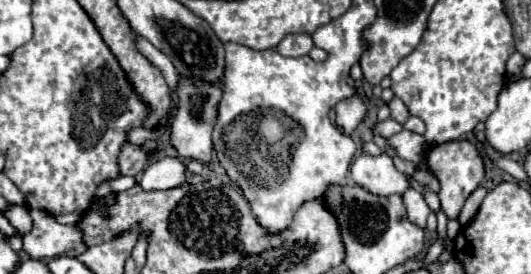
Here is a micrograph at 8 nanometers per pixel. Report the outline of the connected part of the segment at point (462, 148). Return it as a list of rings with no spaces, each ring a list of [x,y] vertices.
[[[450,140],[444,144],[434,144],[428,146],[424,160],[430,168],[430,172],[440,180],[440,202],[442,202],[442,210],[448,218],[458,218],[458,212],[464,204],[464,200],[470,196],[470,192],[474,192],[480,182],[486,176],[486,168],[484,168],[484,160],[480,156],[480,150],[474,142],[470,140]]]

